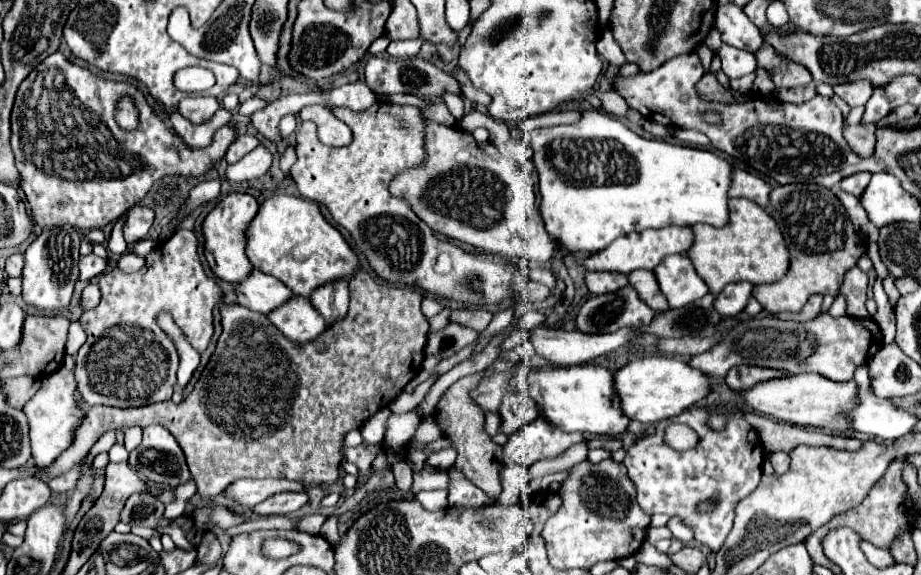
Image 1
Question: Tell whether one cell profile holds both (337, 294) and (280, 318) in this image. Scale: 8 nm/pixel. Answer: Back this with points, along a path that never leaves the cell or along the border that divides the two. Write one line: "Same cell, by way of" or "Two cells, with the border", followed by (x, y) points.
Two cells, with the border (309, 299), (310, 303), (312, 303), (312, 305), (323, 315), (324, 321), (327, 323), (328, 327)

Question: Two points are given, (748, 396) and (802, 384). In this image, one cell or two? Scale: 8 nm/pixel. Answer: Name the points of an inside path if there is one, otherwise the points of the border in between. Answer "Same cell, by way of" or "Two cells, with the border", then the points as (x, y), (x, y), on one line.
Same cell, by way of (775, 395)

